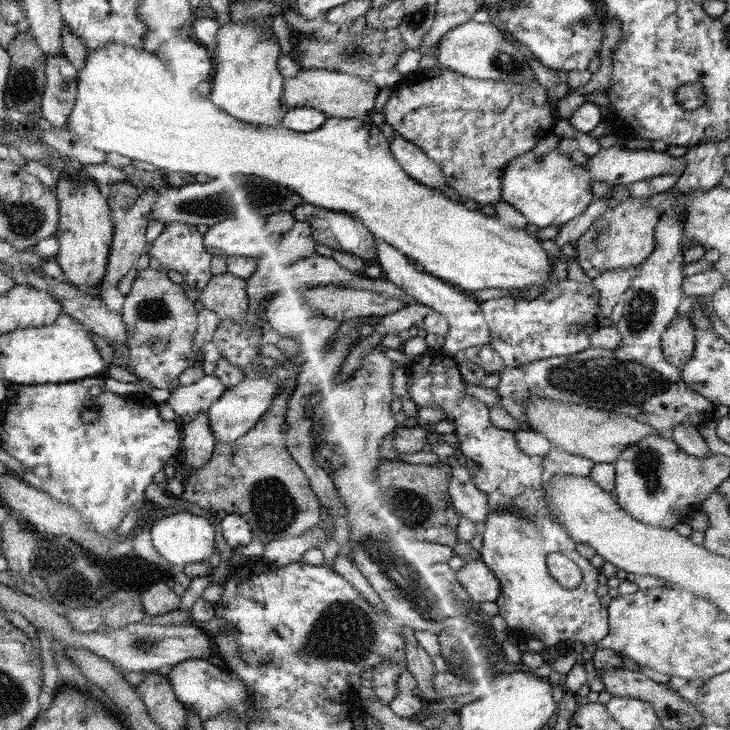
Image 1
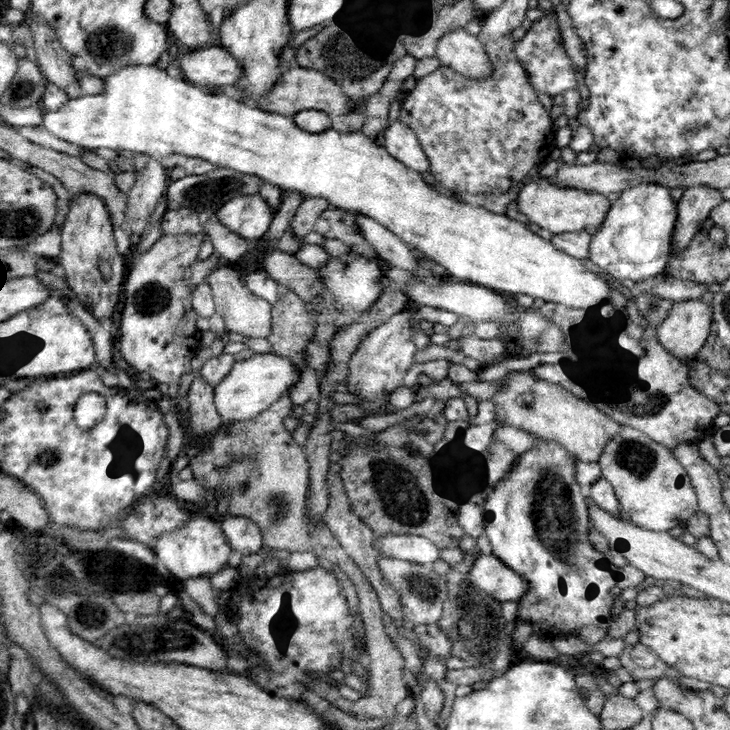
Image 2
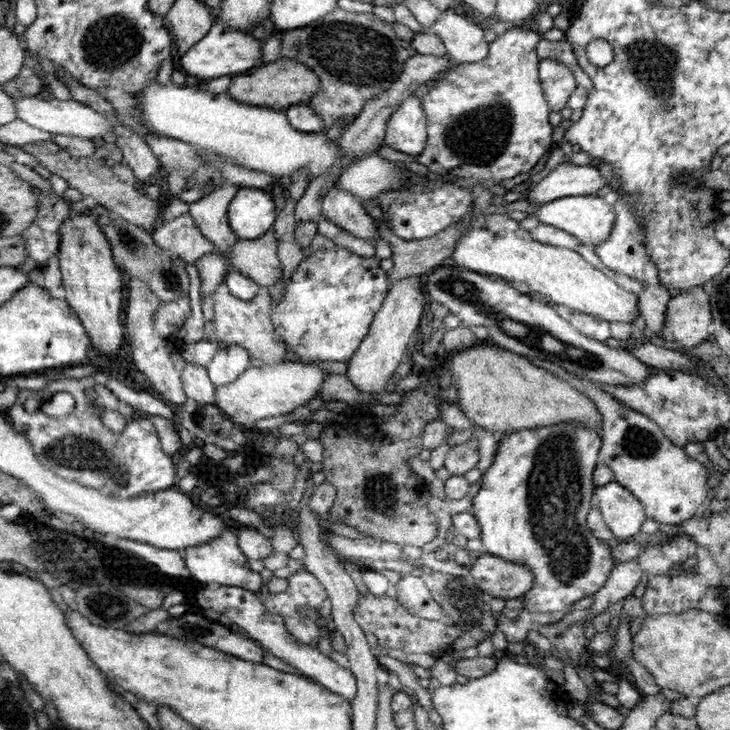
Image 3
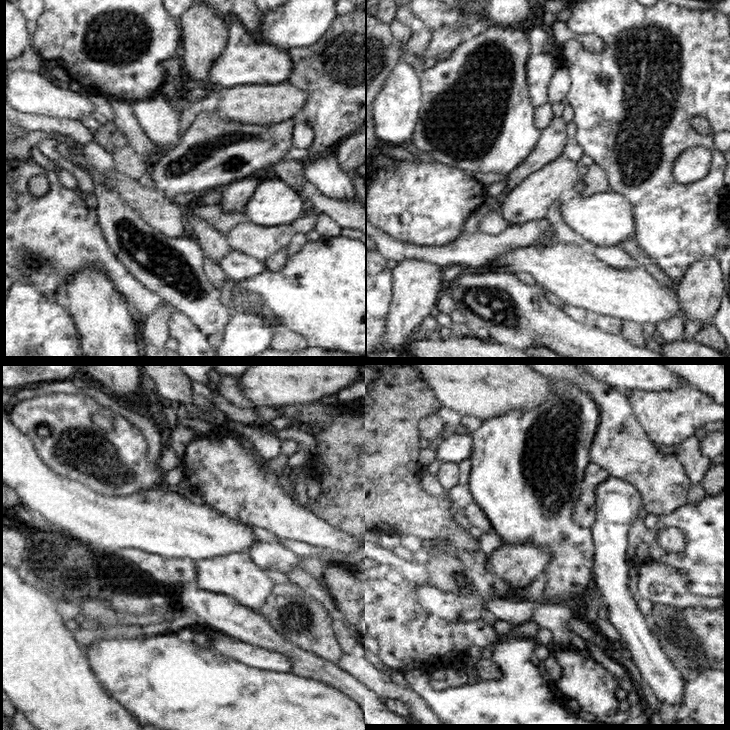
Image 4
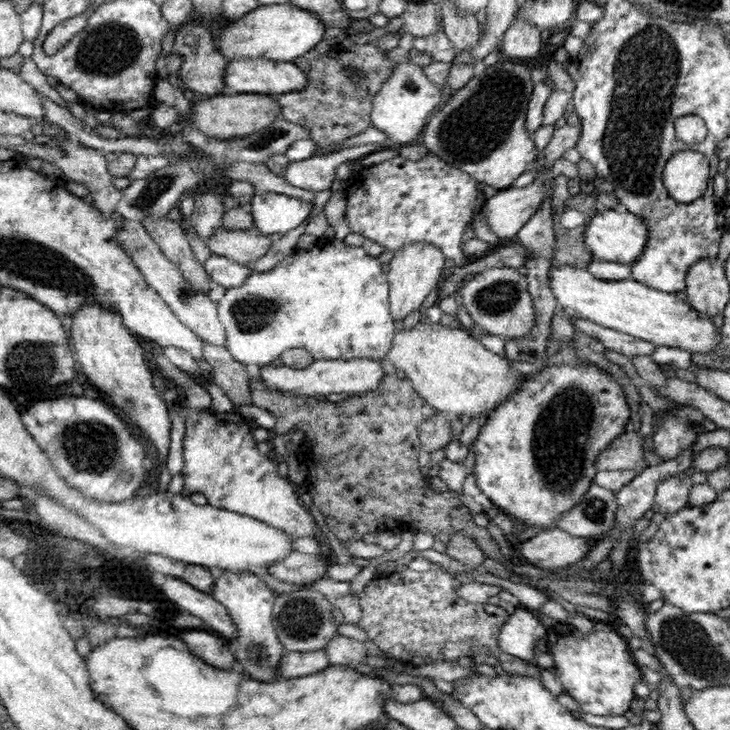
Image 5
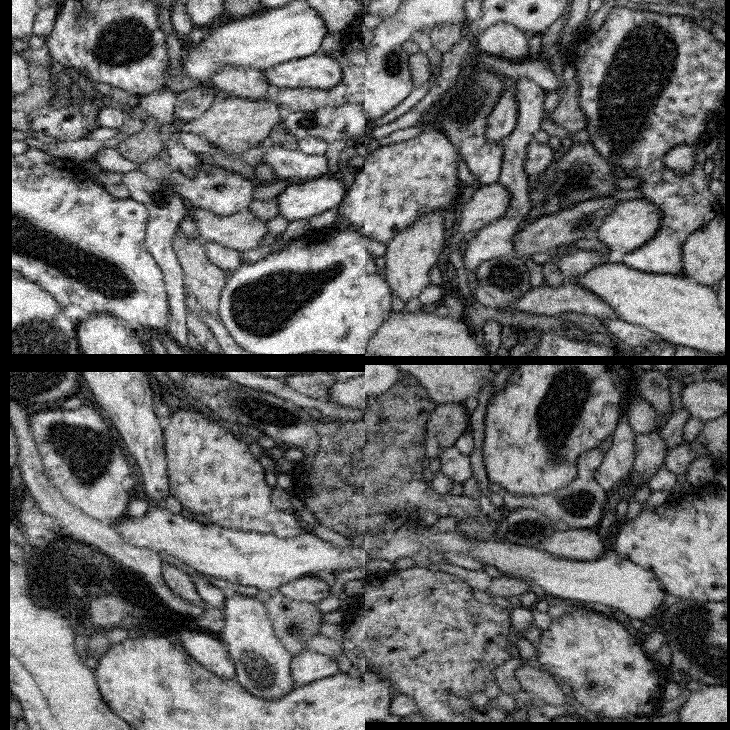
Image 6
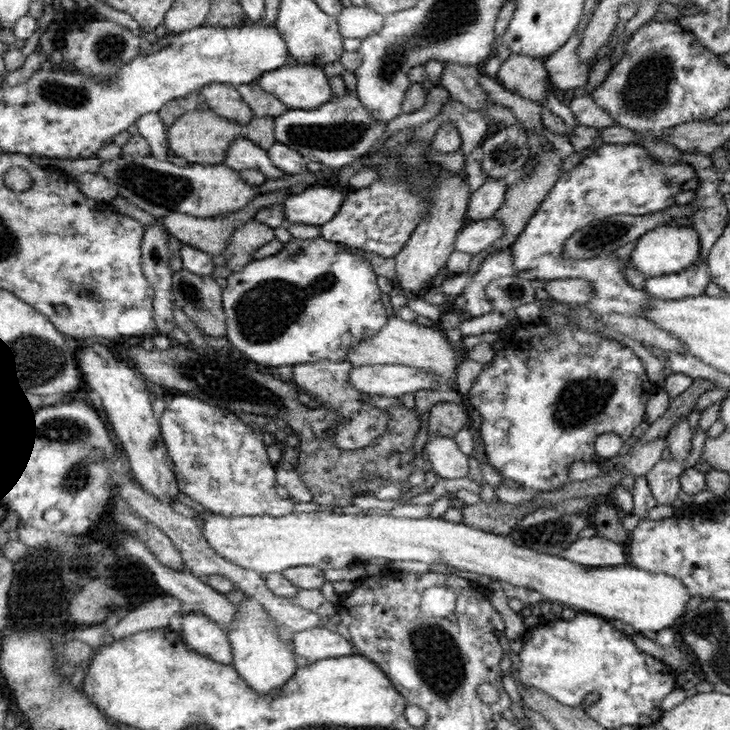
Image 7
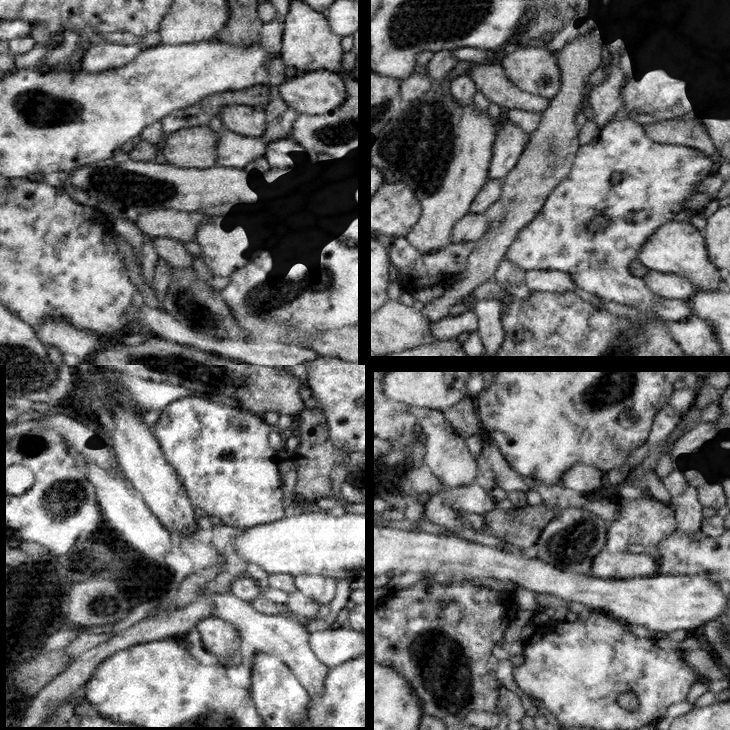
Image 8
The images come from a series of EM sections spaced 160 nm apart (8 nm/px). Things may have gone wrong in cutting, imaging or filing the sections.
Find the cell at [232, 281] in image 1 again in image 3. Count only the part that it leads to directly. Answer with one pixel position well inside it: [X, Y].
[249, 325]

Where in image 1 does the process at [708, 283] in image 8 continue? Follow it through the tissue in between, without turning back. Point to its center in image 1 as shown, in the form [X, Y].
[550, 190]

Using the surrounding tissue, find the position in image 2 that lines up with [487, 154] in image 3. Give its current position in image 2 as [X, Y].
[480, 157]

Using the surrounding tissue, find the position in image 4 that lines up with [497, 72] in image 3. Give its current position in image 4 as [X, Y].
[484, 56]

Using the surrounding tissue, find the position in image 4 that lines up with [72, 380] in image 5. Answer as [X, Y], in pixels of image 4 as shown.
[65, 384]

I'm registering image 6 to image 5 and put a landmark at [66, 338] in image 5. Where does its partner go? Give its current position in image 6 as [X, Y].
[73, 322]

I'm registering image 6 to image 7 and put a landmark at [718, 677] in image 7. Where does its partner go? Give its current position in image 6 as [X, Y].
[722, 672]

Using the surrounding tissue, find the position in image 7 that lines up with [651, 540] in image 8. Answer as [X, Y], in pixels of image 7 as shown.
[637, 535]

